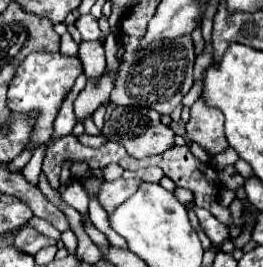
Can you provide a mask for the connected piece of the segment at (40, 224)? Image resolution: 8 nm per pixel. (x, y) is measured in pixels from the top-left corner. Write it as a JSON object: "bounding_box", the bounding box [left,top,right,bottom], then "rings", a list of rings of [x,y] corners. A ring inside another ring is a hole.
{"bounding_box":[24,216,61,236],"rings":[[[33,216],[24,226],[35,227],[37,231],[39,231],[42,235],[45,236],[59,236],[59,233],[61,233],[59,230],[53,227],[51,223],[45,221],[45,219],[39,219],[35,216]]]}

